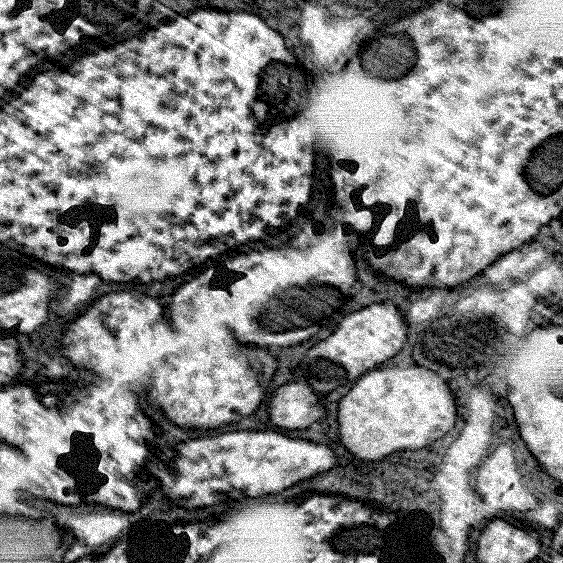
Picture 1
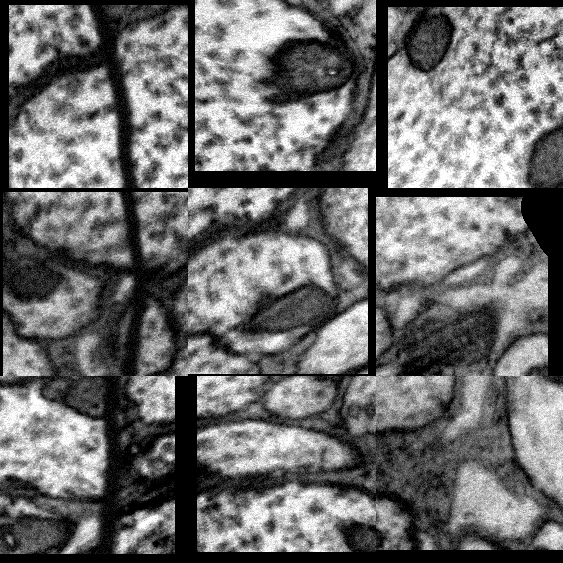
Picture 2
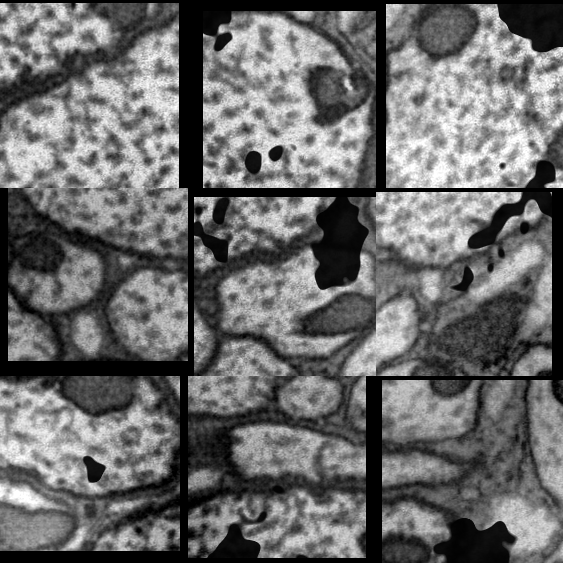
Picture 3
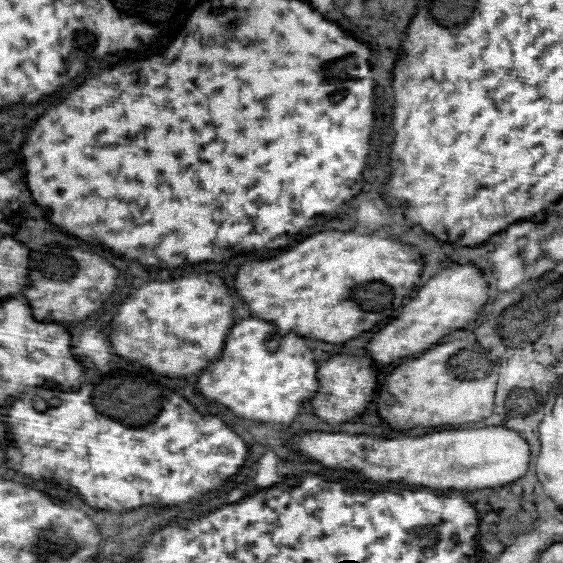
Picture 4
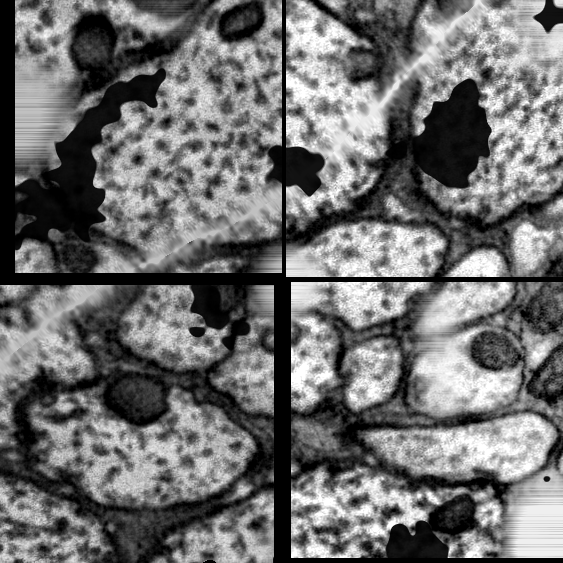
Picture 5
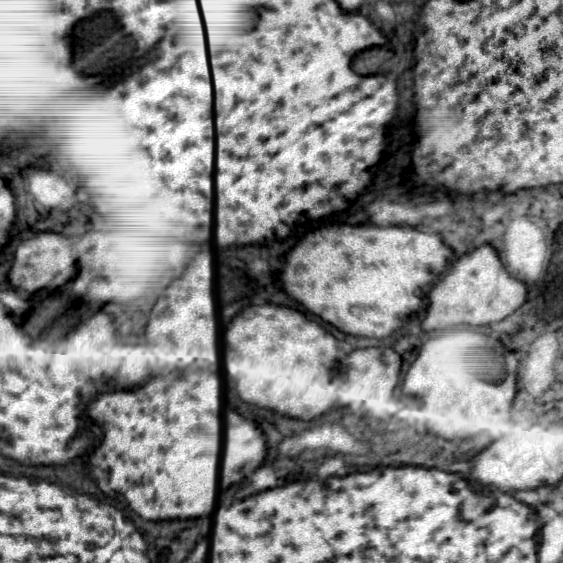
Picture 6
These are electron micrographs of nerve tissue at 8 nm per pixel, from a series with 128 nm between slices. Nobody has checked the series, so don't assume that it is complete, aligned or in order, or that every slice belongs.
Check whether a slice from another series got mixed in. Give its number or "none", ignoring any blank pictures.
none

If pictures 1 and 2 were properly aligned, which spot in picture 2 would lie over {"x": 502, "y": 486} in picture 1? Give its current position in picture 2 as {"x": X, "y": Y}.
{"x": 478, "y": 486}

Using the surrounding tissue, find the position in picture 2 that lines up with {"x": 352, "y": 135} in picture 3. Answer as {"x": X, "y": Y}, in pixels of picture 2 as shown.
{"x": 339, "y": 109}

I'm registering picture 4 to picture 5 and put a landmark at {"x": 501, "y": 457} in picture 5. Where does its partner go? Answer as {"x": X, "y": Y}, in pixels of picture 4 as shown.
{"x": 486, "y": 468}

